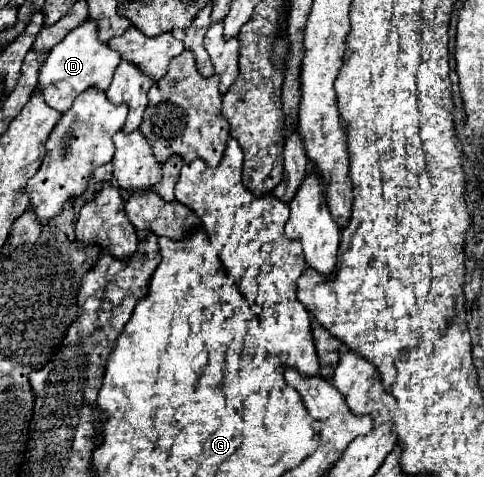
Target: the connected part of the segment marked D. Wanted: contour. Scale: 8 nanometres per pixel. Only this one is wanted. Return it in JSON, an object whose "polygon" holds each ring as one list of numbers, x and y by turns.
{"polygon":[[86,19,82,25,72,29,58,45,52,47,48,59,40,67,40,81,38,87,44,93,46,103,58,111,68,111,74,97,86,91,88,87,106,89,110,85,110,79,114,75,114,69,120,63,120,53,112,51,108,43,102,43,98,39,98,27,92,19]]}

